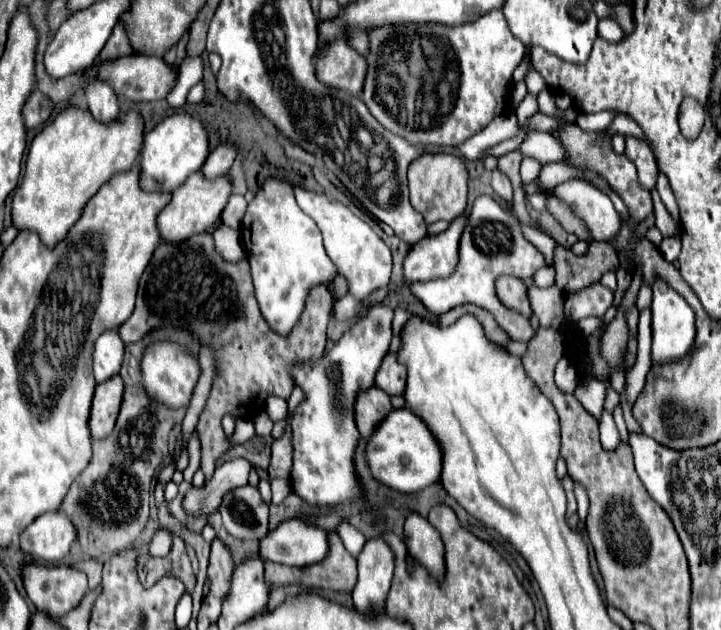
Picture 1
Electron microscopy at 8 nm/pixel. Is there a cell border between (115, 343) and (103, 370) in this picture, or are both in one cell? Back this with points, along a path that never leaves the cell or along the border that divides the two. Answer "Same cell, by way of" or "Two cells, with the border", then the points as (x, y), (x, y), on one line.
Same cell, by way of (105, 371)

